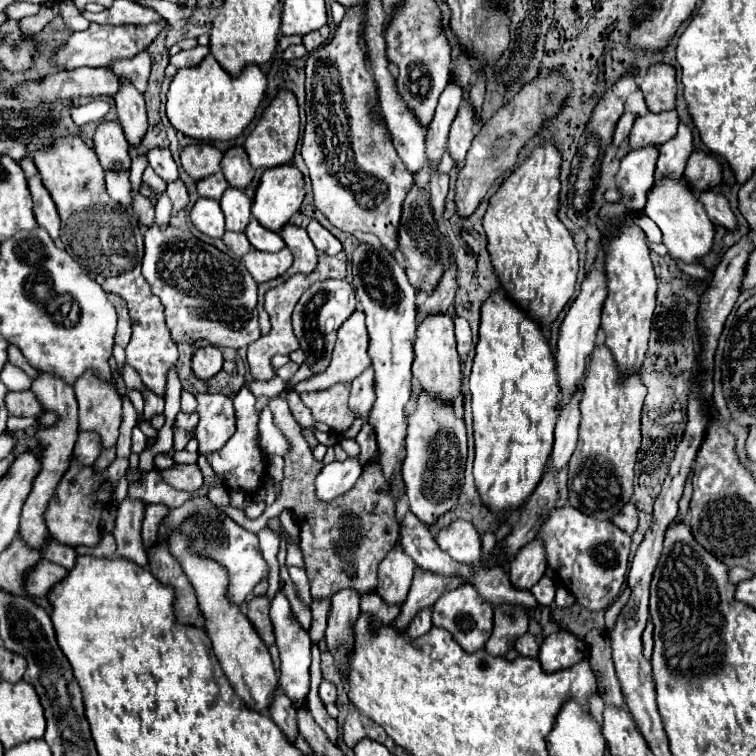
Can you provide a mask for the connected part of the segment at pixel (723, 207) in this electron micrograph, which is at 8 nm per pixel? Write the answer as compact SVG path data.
M708 190L708 192L700 192L698 200L704 204L708 218L714 220L716 226L726 228L728 232L736 228L736 216L730 210L730 204L728 204L728 200L722 194Z

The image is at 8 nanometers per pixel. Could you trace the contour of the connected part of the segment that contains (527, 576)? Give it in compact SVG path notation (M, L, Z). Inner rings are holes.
M534 538L528 542L510 562L510 582L516 588L532 588L546 572L548 568L548 556L544 550L544 542Z

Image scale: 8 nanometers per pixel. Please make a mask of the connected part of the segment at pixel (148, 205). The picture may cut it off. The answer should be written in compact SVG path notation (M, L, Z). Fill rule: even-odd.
M132 192L132 196L134 196L134 212L136 212L136 216L146 226L150 226L152 220L154 220L154 206L152 206L152 202L146 200L142 194L136 194L136 192Z

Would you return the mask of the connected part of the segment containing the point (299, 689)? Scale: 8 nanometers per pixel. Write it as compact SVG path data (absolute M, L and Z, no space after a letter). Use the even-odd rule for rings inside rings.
M278 592L272 600L272 606L270 606L270 620L272 620L272 626L274 626L274 636L276 636L276 646L280 650L280 660L282 660L282 666L280 666L280 688L282 692L292 700L292 704L298 708L298 710L306 710L308 708L308 690L310 690L310 674L308 674L308 668L310 668L310 638L308 638L308 632L300 626L300 622L296 622L294 618L290 618L292 610L290 610L290 602L286 600L286 596L282 592Z

